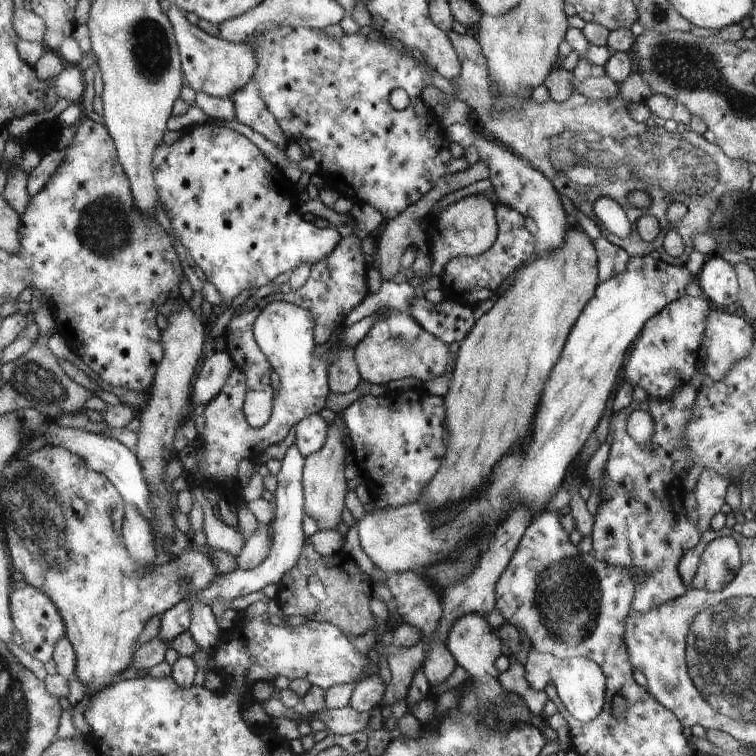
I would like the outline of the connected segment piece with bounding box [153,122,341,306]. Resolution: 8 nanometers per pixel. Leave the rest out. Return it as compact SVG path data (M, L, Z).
M205 122L186 130L170 148L162 143L153 158L153 176L177 242L182 251L190 253L195 265L206 275L206 280L218 289L222 297L220 305L230 306L245 288L259 289L272 282L278 274L294 270L300 262L308 262L311 266L320 262L336 250L341 240L335 226L320 230L303 219L303 215L292 206L292 202L297 202L292 187L286 196L282 196L278 184L272 184L276 180L274 166L250 139L228 126Z

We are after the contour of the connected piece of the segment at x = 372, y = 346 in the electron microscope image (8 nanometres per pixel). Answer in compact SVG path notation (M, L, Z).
M387 310L372 325L371 331L354 347L355 361L361 377L372 384L387 385L390 380L409 376L431 381L453 372L453 356L449 344L429 333L408 313Z

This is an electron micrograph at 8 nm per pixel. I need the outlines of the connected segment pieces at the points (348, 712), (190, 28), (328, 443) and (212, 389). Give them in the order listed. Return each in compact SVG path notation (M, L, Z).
M350 705L339 709L328 709L312 714L313 718L320 719L326 724L328 730L335 735L351 735L366 731L369 726L371 712L361 713Z
M168 2L167 6L167 15L175 28L186 82L195 93L203 92L216 98L230 97L253 78L258 66L254 43L231 43L220 37L213 37L198 25L193 25L187 19L187 14L174 3Z
M340 414L328 423L328 434L324 446L320 451L305 458L303 464L303 499L306 516L312 517L320 529L334 529L340 520L340 512L344 508L346 498L346 478L344 478L344 458L346 458L346 439L349 438L345 420Z
M223 351L206 355L198 378L194 380L192 404L208 404L220 395L234 368L231 356Z

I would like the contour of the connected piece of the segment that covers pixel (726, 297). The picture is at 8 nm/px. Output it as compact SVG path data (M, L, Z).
M719 253L709 256L696 280L716 309L728 310L730 304L736 304L740 283L736 268Z

